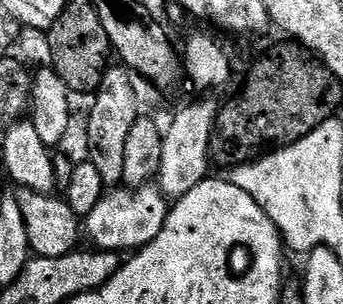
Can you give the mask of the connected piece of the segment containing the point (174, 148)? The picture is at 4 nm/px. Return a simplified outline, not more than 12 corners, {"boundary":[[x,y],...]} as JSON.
{"boundary":[[187,106],[166,127],[157,185],[193,192],[212,169],[220,107]]}

